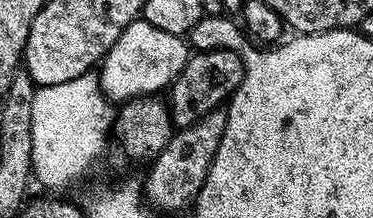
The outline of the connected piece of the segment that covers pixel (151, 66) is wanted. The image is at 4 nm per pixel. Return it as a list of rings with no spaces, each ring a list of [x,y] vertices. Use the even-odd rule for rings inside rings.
[[[143,18],[129,23],[102,60],[97,74],[104,94],[111,102],[129,101],[137,96],[156,95],[170,87],[182,73],[191,55],[182,36],[161,30]]]

